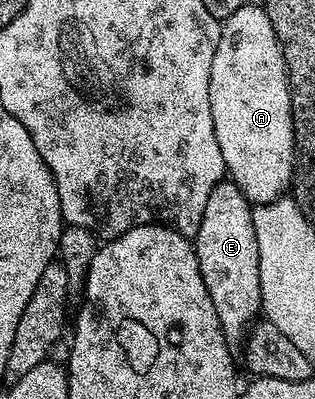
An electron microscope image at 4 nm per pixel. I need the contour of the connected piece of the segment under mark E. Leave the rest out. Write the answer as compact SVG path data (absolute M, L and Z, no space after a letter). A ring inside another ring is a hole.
M232 180L219 181L214 191L210 191L206 211L202 211L202 223L194 238L198 267L202 271L206 291L210 291L224 338L233 351L241 348L250 326L261 312L260 252L258 235L254 235L252 210L253 206Z

